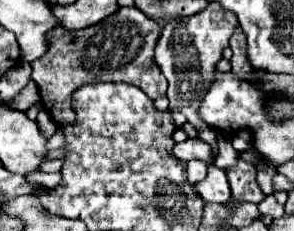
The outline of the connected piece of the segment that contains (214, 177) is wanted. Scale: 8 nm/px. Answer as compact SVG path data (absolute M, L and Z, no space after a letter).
M216 165L208 167L206 179L198 181L194 189L206 203L228 203L230 199L230 187L226 185L226 173L218 169Z

